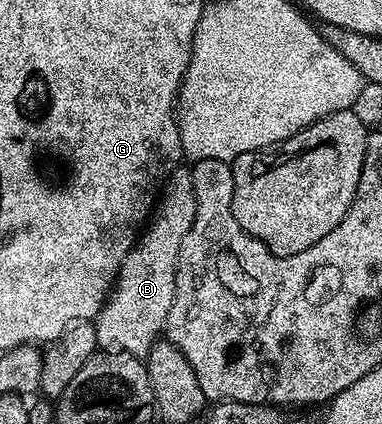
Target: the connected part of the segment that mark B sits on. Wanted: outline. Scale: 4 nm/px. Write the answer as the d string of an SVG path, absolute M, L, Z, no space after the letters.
M176 165L167 177L161 197L150 215L149 225L125 256L107 301L99 309L98 318L94 319L100 351L145 356L160 341L175 295L181 240L189 236L189 228L193 228L196 216L197 196L193 192L193 176L186 165Z

